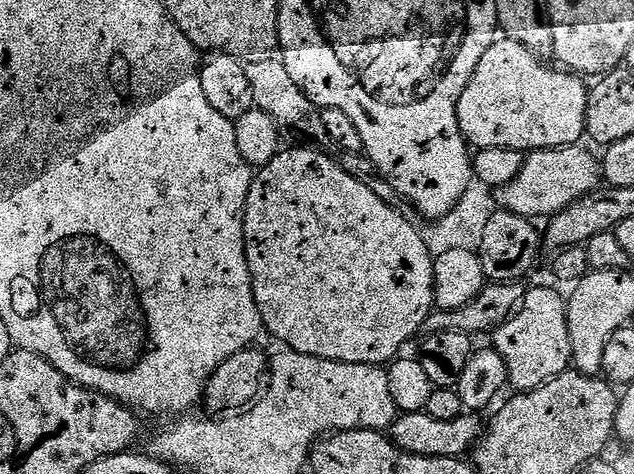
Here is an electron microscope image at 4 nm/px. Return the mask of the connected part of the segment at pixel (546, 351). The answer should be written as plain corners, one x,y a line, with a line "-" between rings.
534,287
525,292
517,311
492,332
493,350
504,357
506,378
515,392
531,391
560,373
571,370
572,345
568,337
566,299
550,287

